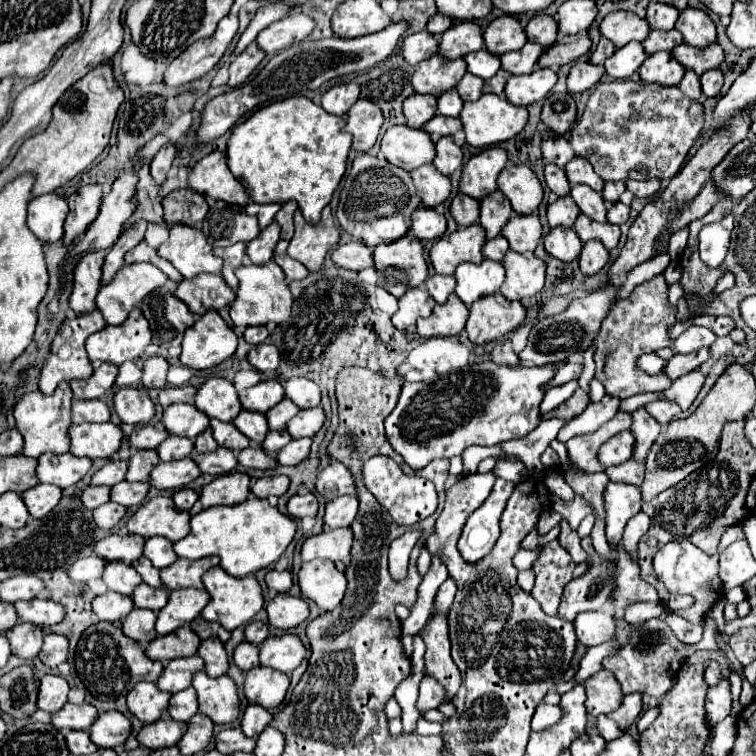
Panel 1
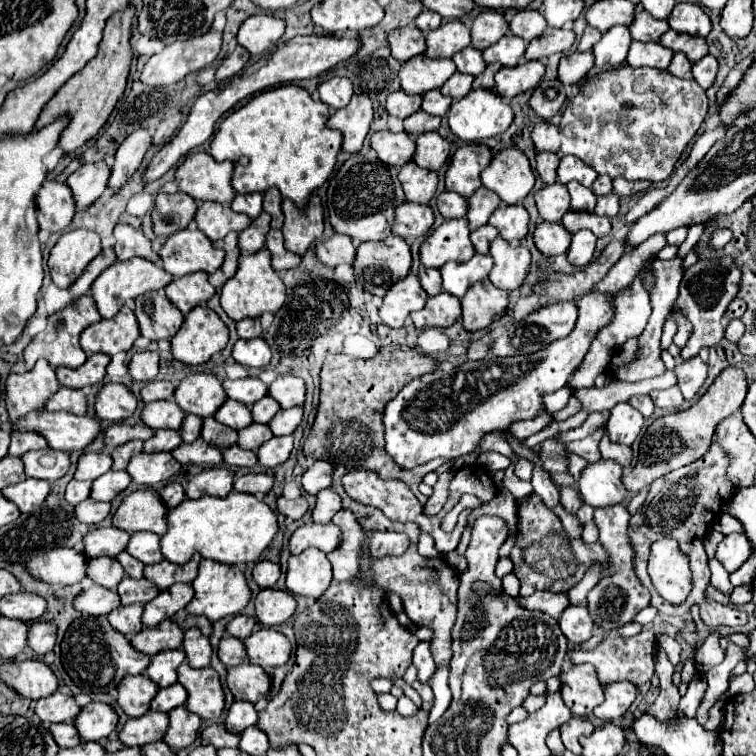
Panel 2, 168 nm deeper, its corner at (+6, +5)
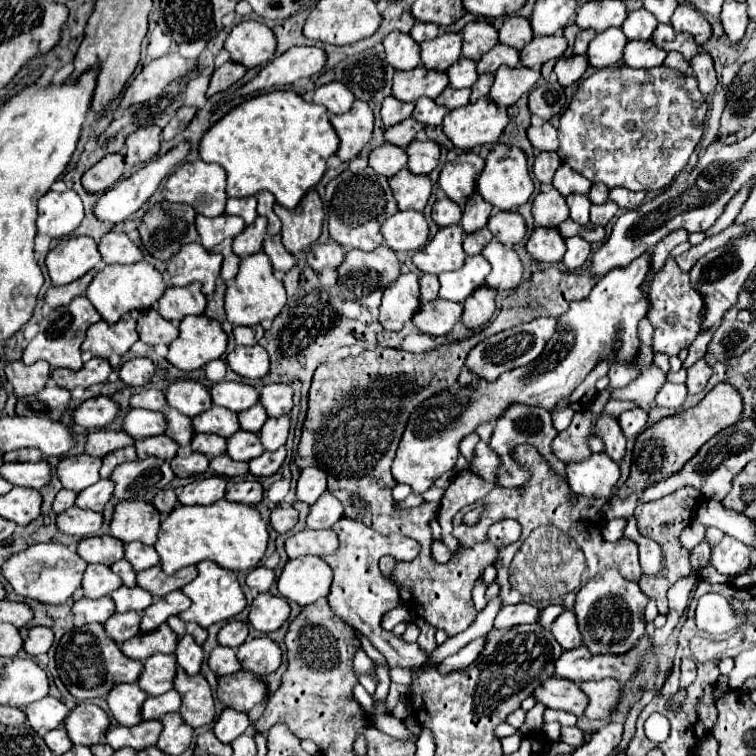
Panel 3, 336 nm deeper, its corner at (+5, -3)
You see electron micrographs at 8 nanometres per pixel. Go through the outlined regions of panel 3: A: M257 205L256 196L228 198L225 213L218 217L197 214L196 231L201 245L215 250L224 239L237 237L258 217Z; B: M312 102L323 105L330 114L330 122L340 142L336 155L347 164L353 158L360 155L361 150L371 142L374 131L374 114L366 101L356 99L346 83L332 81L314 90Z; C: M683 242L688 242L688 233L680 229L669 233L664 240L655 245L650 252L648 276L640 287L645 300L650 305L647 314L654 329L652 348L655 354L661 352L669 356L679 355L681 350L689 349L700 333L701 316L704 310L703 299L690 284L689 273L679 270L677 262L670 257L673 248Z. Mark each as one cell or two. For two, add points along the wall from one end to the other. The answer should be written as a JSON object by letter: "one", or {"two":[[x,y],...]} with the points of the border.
{"A":{"two":[[225,213],[239,216],[247,225]]},"B":{"two":[[356,99],[349,110],[338,114],[330,114]]},"C":{"two":[[669,256],[650,281],[649,302]]}}

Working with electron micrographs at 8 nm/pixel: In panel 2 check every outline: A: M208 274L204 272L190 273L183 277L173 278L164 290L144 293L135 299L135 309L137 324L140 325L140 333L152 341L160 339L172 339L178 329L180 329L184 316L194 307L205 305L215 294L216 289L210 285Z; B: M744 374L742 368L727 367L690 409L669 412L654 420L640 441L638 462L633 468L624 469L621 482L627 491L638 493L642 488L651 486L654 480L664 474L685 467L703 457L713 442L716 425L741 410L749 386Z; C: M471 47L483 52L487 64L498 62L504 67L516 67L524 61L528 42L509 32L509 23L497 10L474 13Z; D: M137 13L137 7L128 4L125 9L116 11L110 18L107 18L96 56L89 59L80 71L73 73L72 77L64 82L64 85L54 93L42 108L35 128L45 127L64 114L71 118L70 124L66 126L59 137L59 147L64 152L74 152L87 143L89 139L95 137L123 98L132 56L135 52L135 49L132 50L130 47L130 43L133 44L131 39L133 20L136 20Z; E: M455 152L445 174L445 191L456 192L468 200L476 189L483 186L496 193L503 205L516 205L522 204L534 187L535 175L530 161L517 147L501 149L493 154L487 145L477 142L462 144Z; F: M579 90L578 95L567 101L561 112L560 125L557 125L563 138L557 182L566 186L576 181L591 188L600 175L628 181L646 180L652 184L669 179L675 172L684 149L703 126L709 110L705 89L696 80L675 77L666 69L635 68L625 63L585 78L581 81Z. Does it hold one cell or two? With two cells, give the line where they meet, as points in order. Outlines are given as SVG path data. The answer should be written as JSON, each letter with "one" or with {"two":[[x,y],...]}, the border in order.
{"A":{"two":[[163,290],[164,295],[184,315]]},"B":"one","C":{"two":[[509,32],[490,44],[483,52]]},"D":"one","E":{"two":[[493,154],[488,164],[479,173],[482,185]]},"F":{"two":[[561,155],[573,154],[579,157],[599,175]]}}

